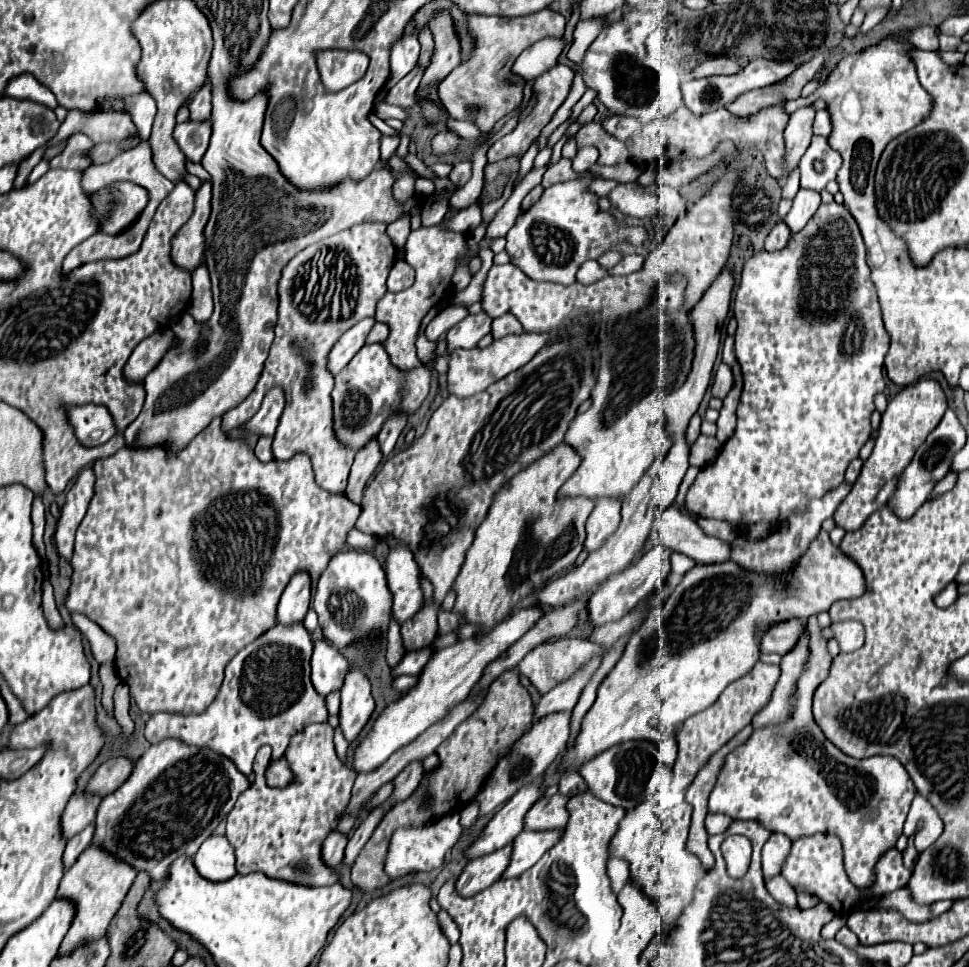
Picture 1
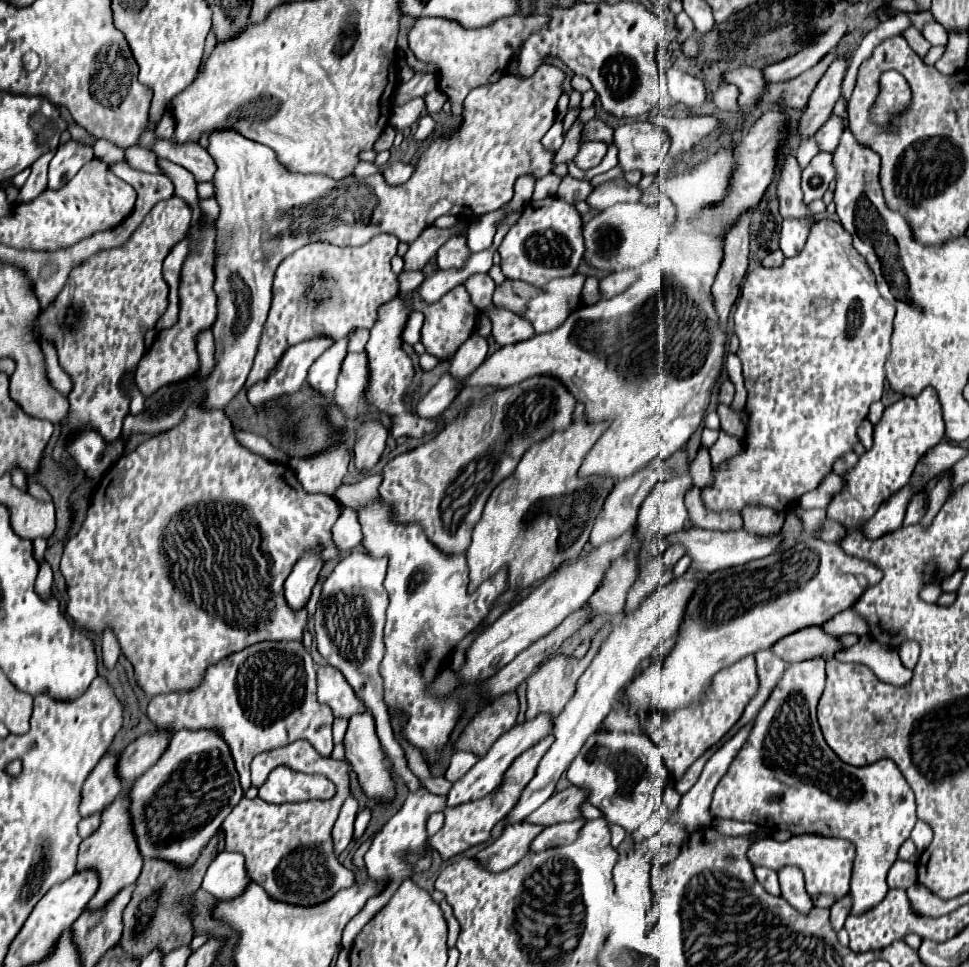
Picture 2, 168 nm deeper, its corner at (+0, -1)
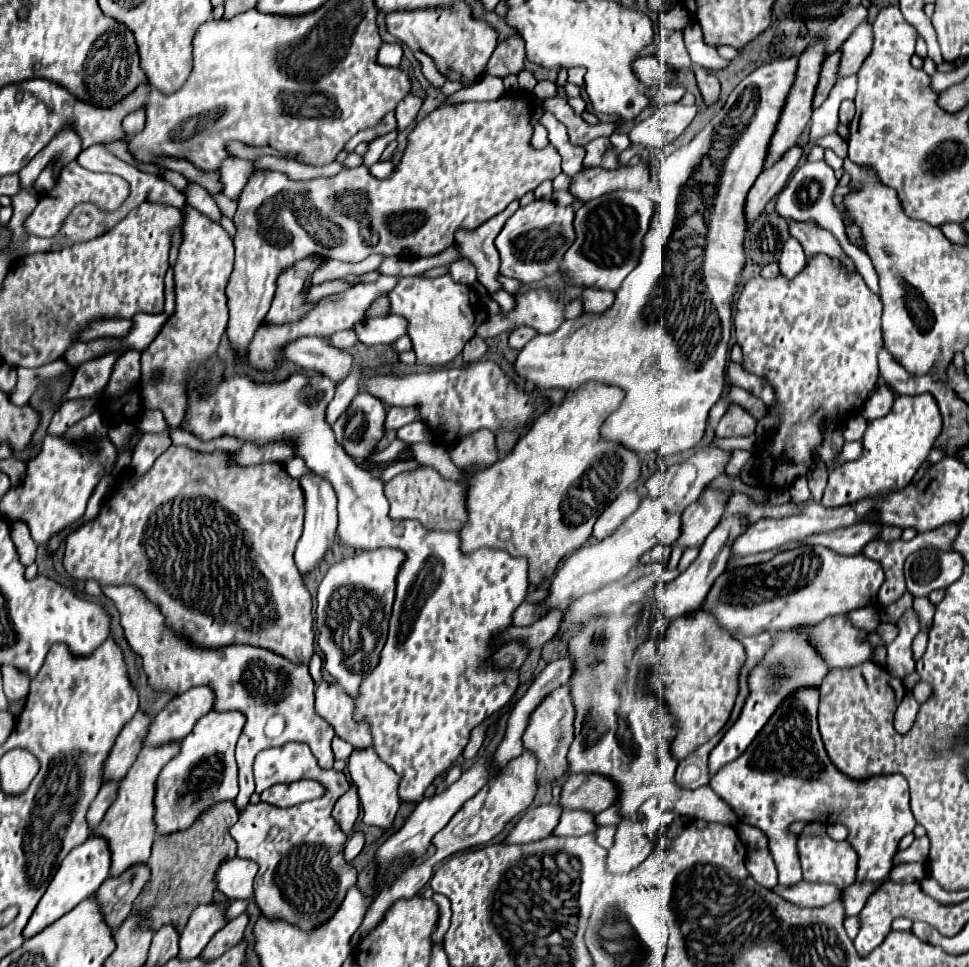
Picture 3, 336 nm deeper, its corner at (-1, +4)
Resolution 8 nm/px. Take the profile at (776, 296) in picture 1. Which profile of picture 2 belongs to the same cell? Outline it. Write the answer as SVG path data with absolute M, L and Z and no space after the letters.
M830 219L816 221L806 247L800 255L794 259L786 259L782 267L776 269L766 269L758 265L752 273L746 275L746 281L742 285L740 297L736 301L736 313L734 313L734 333L740 339L740 349L738 357L744 367L744 381L748 389L748 403L746 403L746 413L748 413L748 433L744 439L744 451L730 459L724 467L714 471L714 485L702 491L702 499L706 507L712 511L742 511L746 505L764 505L776 511L786 511L794 501L798 501L804 493L810 489L818 487L822 479L832 471L832 463L850 453L852 447L858 443L856 429L868 415L868 407L874 401L880 401L882 389L884 389L884 363L890 353L890 335L892 335L892 319L894 319L894 303L886 301L880 297L876 289L876 279L874 273L868 269L866 259L854 249L852 237L846 233L846 229L840 223L834 223Z

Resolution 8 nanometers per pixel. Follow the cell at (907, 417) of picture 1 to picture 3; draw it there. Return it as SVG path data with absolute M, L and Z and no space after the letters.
M931 394L919 396L897 396L891 412L883 418L873 420L867 426L863 436L863 456L841 464L829 472L829 482L821 504L831 506L845 506L855 504L863 498L881 498L891 492L903 490L911 478L915 476L917 468L929 456L935 440L943 430L943 418L939 414L939 406Z

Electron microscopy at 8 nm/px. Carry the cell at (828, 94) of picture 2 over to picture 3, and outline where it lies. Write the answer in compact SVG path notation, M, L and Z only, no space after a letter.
M863 22L841 46L841 62L839 62L839 70L837 70L839 78L851 76L859 70L863 58L867 58L867 54L871 52L871 42L873 42L871 24Z

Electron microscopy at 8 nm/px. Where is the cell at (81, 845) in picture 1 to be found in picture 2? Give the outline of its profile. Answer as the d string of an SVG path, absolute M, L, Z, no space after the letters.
M98 813L88 815L88 817L84 817L84 819L80 821L80 825L78 825L78 835L80 835L82 839L86 839L88 835L92 835L92 833L98 829L98 825L100 825L100 815L98 815Z

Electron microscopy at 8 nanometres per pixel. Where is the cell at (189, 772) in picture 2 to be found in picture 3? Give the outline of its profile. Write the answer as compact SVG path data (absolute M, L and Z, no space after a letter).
M209 712L197 720L193 730L181 740L179 754L161 770L155 782L155 826L157 836L169 836L191 828L209 808L219 802L229 802L237 796L237 762L235 762L235 744L243 730L245 718L241 712Z

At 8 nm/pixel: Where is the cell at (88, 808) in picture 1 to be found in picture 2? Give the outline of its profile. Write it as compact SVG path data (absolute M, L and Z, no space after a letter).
M106 753L84 781L82 803L80 803L82 817L88 817L90 813L102 813L104 807L110 801L114 801L122 791L122 781L116 773L116 763L118 755Z

